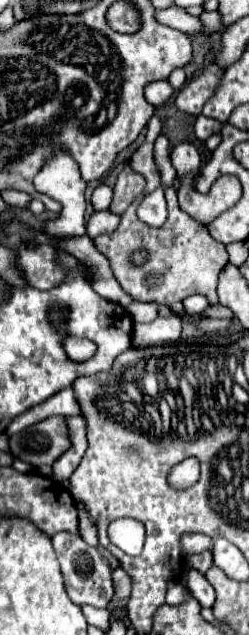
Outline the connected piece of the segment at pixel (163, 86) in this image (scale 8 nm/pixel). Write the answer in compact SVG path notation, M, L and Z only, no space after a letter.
M150 81L144 89L144 97L152 103L152 105L162 105L168 101L168 97L172 95L172 85L168 81Z

